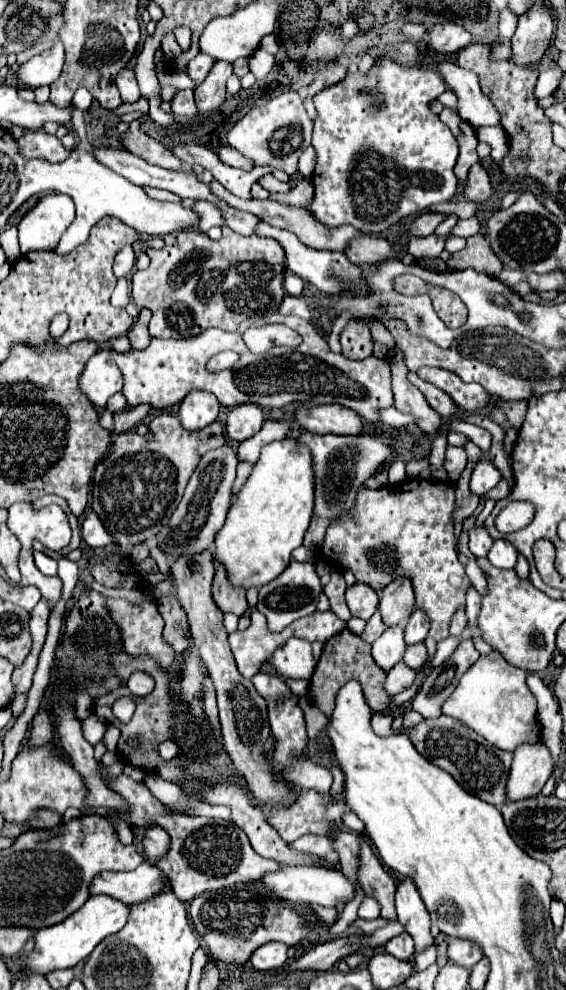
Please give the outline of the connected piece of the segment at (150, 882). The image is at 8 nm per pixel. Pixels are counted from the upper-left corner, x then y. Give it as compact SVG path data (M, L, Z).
M141 862L137 870L131 872L105 872L93 880L91 894L109 894L113 898L121 898L121 902L139 904L153 896L157 896L169 880L165 874L151 866L149 862Z

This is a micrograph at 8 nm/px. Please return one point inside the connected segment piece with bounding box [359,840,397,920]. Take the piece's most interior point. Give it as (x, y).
(377, 884)

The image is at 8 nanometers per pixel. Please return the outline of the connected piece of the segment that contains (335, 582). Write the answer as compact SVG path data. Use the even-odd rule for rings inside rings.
M333 572L331 579L327 586L325 586L325 596L329 598L329 604L331 604L331 610L337 614L337 618L341 618L343 622L349 622L351 614L349 614L349 608L347 608L345 591L347 585L343 574L341 572Z

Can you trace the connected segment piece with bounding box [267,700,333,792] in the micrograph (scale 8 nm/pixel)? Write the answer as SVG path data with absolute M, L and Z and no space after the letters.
M285 700L285 702L267 702L269 708L269 722L271 722L271 732L275 736L275 752L273 752L273 764L277 774L305 790L315 790L315 792L329 792L333 784L333 776L327 768L317 766L307 760L305 748L307 748L307 732L305 732L305 718L303 710L295 700Z

